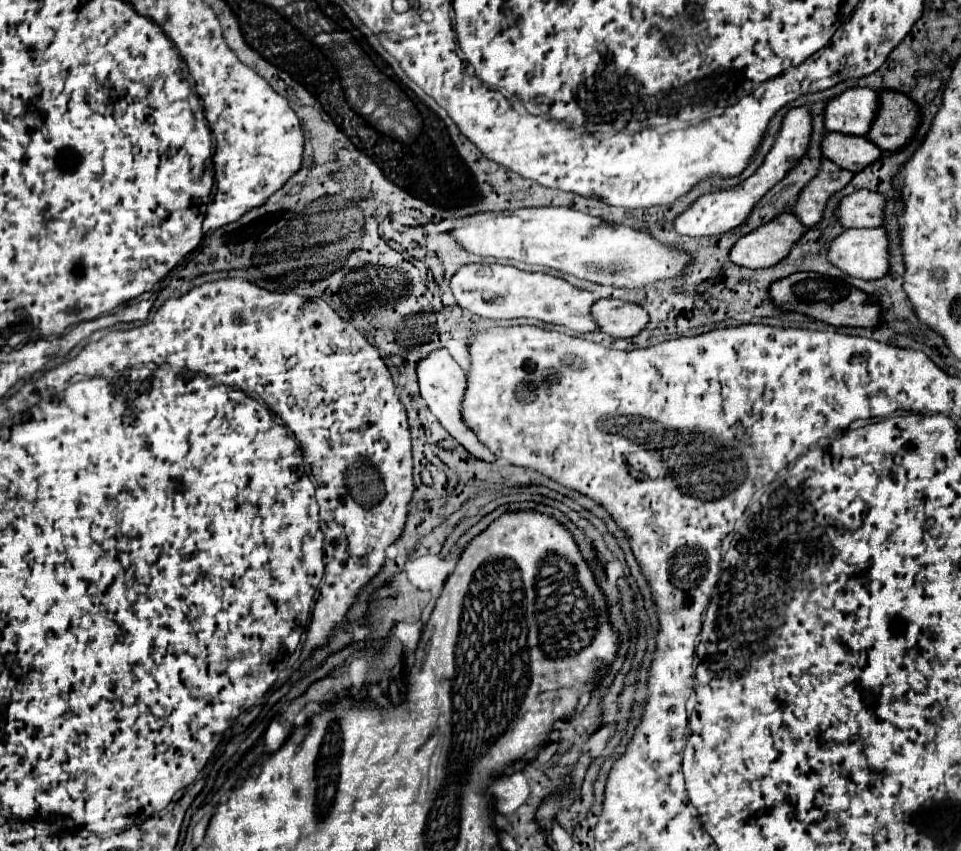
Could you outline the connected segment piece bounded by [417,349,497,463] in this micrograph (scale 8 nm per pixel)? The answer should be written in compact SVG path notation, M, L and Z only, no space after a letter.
M437 349L433 353L429 353L429 357L421 359L417 363L417 377L419 377L419 387L421 387L421 397L425 399L427 407L431 409L431 413L439 419L439 423L477 459L493 463L497 461L497 457L483 445L479 443L477 435L473 435L473 431L469 431L469 427L465 427L463 419L461 419L461 401L465 395L465 383L467 383L467 375L463 373L463 369L459 367L459 363L449 355L447 349Z

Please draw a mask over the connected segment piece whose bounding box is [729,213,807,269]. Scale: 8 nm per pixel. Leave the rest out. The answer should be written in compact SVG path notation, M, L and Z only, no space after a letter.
M783 213L765 227L741 237L731 249L729 259L747 269L773 267L773 263L789 255L789 247L793 247L805 231L807 227L793 213Z

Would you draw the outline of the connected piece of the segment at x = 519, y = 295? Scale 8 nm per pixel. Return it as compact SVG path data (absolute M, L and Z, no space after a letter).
M465 265L451 279L451 291L457 303L487 319L513 319L533 317L551 325L565 325L577 333L597 331L597 323L591 317L591 307L597 301L593 293L581 291L561 277L545 273L527 273L509 265Z

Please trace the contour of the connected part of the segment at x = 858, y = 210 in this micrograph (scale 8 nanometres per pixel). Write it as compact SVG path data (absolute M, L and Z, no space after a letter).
M855 191L837 207L839 221L849 227L881 227L885 223L885 197L877 191Z

